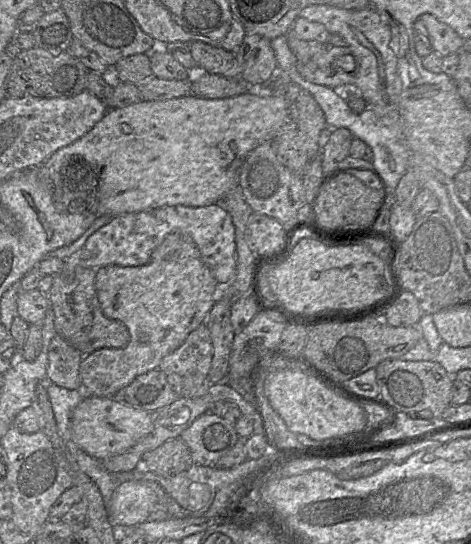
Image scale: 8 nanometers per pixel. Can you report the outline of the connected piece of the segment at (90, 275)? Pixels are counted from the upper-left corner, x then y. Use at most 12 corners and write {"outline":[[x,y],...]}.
{"outline":[[66,265],[47,293],[56,334],[81,355],[125,347],[94,269]]}

